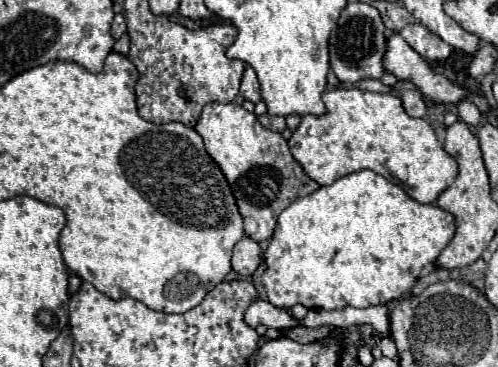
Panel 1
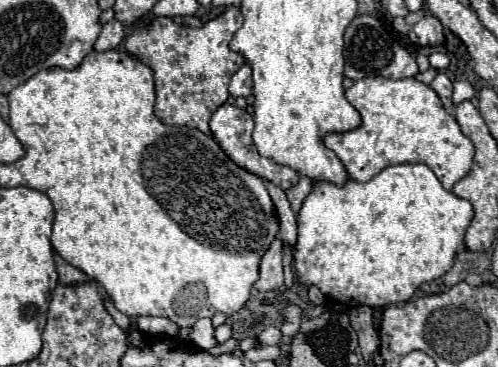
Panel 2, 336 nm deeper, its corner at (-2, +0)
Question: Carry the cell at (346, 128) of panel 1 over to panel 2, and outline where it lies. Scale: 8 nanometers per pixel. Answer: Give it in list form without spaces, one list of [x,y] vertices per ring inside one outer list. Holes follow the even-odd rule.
[[[366,77],[346,91],[346,99],[358,109],[362,123],[352,131],[326,135],[324,143],[346,165],[350,179],[370,181],[388,165],[424,163],[434,171],[442,187],[452,191],[454,183],[472,169],[474,143],[460,131],[456,117],[446,113],[436,91],[422,81],[412,77],[398,81]]]

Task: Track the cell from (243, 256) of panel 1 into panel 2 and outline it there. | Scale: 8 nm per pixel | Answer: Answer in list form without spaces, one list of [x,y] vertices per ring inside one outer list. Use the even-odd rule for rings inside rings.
[[[276,237],[260,263],[260,279],[254,285],[258,291],[274,291],[284,287],[282,273],[282,241]]]

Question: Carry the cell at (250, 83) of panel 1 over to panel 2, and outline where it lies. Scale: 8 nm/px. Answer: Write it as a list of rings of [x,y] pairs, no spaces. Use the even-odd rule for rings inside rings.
[[[244,63],[230,81],[230,95],[234,97],[248,97],[252,93],[252,69]]]

